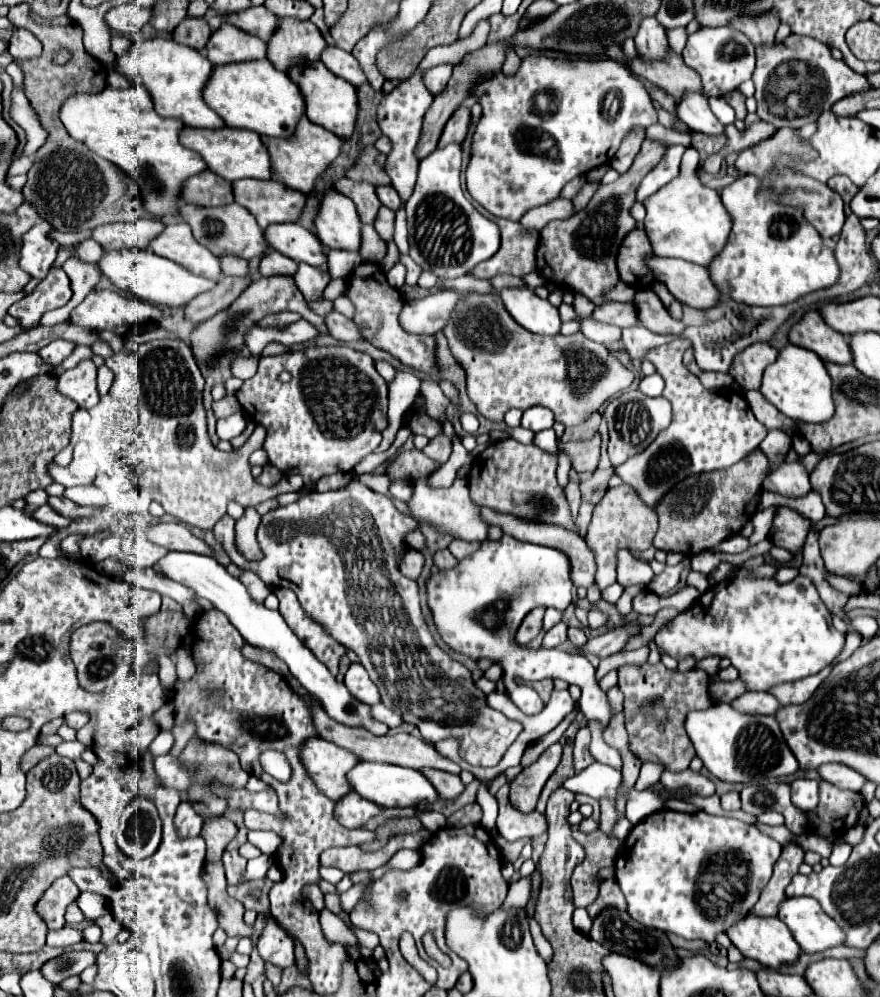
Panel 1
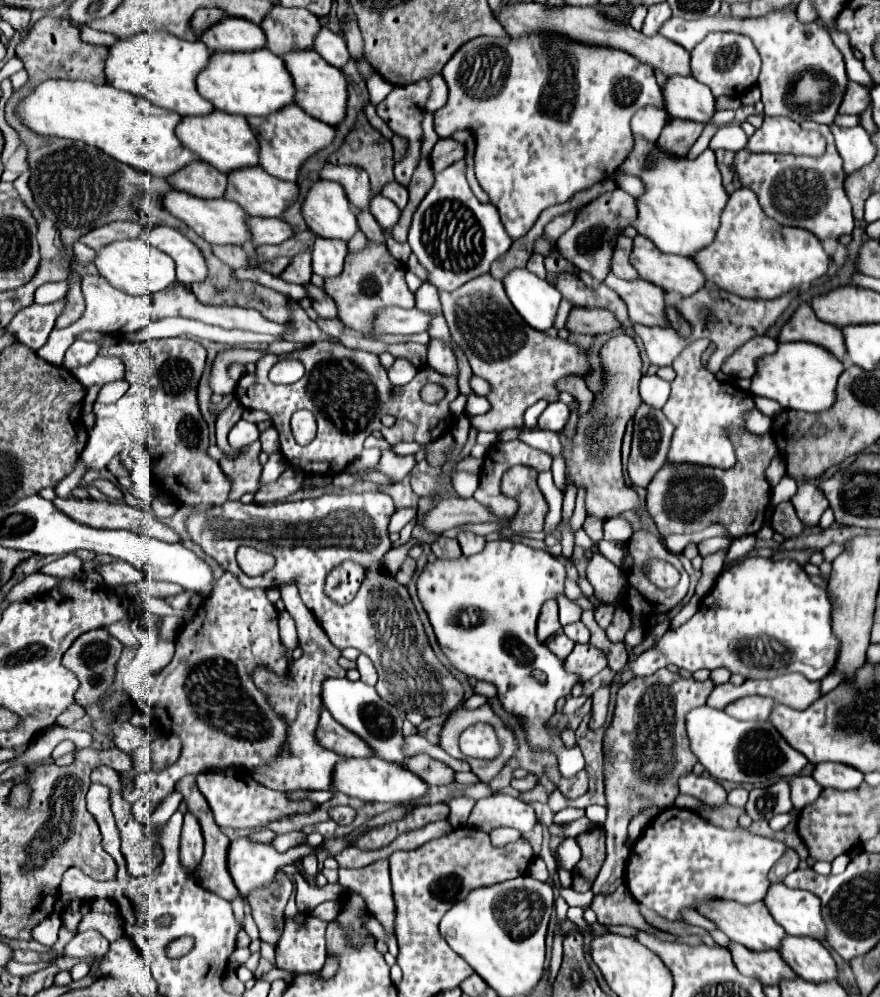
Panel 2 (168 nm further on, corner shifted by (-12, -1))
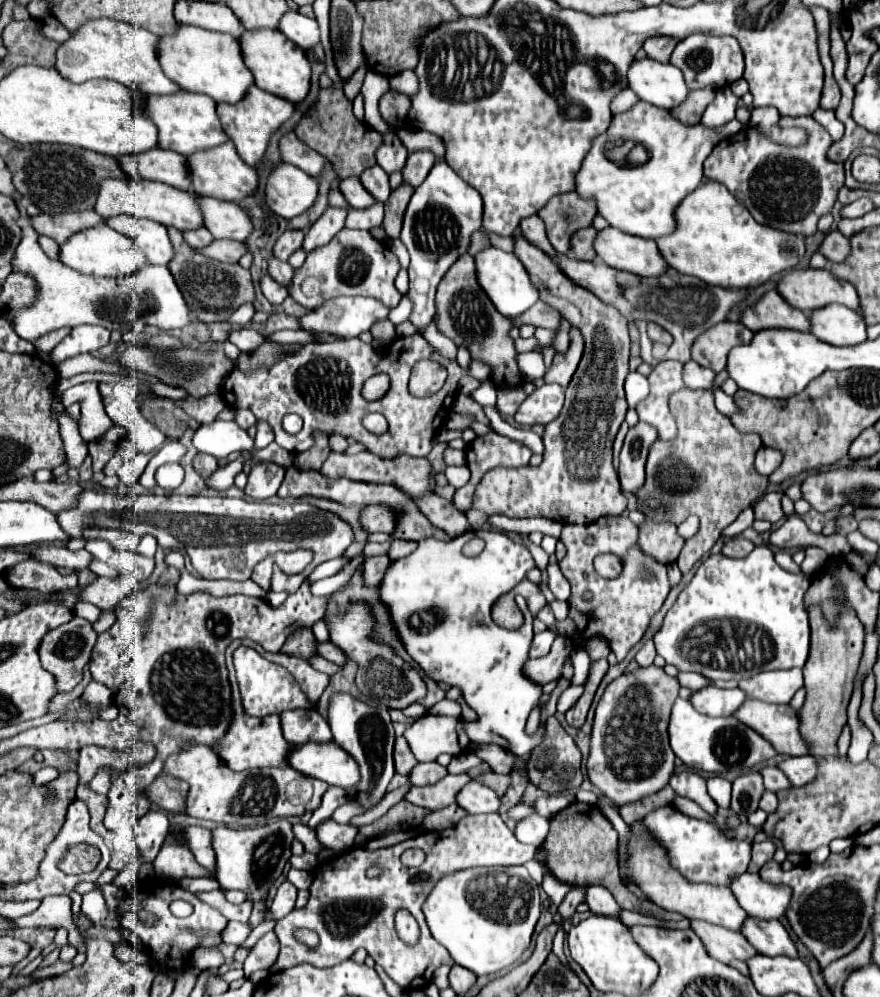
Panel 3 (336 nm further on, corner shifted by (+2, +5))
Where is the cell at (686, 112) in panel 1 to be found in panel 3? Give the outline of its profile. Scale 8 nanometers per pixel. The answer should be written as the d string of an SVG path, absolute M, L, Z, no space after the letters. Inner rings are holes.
M652 58L634 60L628 70L628 82L634 94L654 106L672 110L688 96L684 74L672 64L660 64Z

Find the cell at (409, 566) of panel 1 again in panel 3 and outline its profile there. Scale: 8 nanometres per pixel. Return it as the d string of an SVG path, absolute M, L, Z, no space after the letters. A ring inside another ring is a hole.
M372 556L372 558L368 558L366 564L364 564L364 572L362 572L364 574L364 582L368 586L380 584L384 574L386 574L386 570L388 570L388 566L390 566L390 558L388 556Z

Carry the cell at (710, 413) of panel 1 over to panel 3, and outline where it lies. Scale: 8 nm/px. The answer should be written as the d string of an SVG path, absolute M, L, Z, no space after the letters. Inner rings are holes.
M664 360L654 366L652 374L648 376L650 382L650 394L646 400L638 404L638 416L640 420L656 426L658 436L662 440L674 440L678 436L678 428L674 422L674 416L670 414L670 394L688 388L682 380L682 362Z

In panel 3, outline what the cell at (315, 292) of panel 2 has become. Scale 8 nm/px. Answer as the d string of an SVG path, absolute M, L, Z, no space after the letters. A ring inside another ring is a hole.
M272 258L272 260L270 260L270 276L272 276L278 284L290 288L290 282L292 282L292 278L294 278L294 268L292 268L288 262L282 262L282 260L278 260L278 258Z

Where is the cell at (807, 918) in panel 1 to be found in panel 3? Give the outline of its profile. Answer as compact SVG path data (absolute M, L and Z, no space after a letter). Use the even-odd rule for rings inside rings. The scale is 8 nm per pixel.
M744 872L732 880L730 890L748 916L762 920L780 920L790 906L792 890L784 884L768 884L758 874Z

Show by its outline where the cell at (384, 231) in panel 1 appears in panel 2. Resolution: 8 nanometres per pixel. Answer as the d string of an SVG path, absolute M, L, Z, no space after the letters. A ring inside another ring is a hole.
M380 194L372 196L372 204L370 204L370 212L376 218L376 222L384 228L384 230L392 230L396 220L400 218L400 210L396 208L396 204Z

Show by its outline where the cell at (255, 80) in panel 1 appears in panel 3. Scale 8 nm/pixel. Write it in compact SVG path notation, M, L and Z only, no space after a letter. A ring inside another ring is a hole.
M180 24L174 36L162 38L158 54L164 74L170 76L186 92L208 94L216 102L238 104L248 94L250 86L254 86L254 76L244 64L240 42L230 38L230 34L218 34Z

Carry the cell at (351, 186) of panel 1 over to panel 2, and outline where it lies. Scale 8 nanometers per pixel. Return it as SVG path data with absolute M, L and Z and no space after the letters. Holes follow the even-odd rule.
M326 162L320 170L320 178L338 182L344 188L344 192L354 208L368 210L368 204L372 200L372 192L370 192L368 174L362 168Z

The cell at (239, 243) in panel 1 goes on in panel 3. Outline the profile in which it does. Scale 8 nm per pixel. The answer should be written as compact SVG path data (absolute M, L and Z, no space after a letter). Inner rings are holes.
M132 178L102 180L94 210L104 218L128 214L136 218L150 218L164 226L174 226L178 230L194 230L204 226L202 208L198 206L198 196L194 192L182 192L178 188L170 188L162 182L150 182L150 180L132 180Z

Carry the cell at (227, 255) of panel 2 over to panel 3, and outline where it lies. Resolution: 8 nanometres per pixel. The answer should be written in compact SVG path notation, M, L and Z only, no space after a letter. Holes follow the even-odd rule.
M206 228L186 230L186 232L184 232L184 238L186 238L186 242L188 242L192 248L206 248L206 246L210 246L210 242L214 242L214 236L212 236Z

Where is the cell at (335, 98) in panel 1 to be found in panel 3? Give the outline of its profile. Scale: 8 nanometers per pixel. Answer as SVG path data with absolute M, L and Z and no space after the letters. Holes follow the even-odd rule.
M246 30L240 38L240 46L244 62L246 66L250 66L258 88L276 94L292 104L298 104L308 96L312 64L306 52L300 46L294 46L294 42L290 42L280 30L252 30L252 32Z

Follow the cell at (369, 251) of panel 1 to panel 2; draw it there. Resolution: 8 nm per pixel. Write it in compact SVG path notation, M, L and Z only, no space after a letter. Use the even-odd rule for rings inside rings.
M358 212L358 214L356 214L356 220L358 220L360 230L366 234L366 238L382 240L382 242L386 240L386 236L384 236L382 228L376 224L376 220L374 220L374 216L372 216L370 212Z

